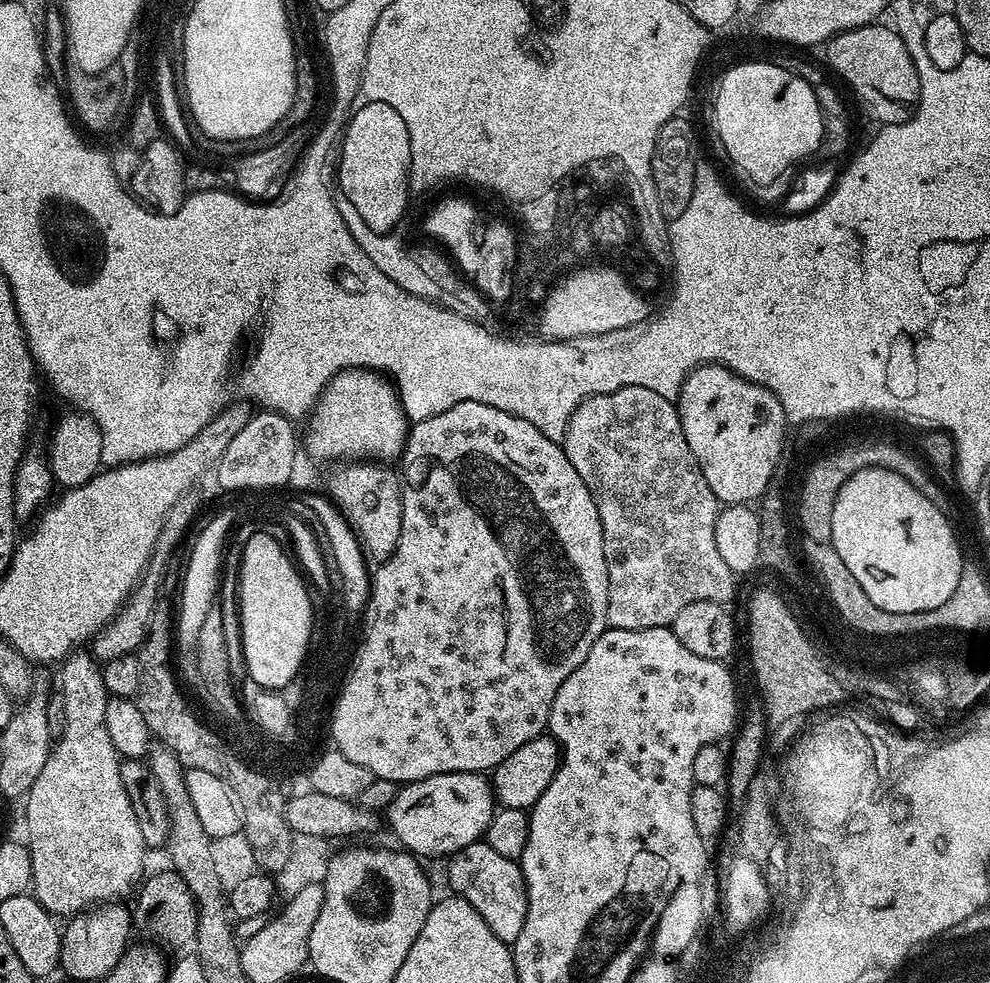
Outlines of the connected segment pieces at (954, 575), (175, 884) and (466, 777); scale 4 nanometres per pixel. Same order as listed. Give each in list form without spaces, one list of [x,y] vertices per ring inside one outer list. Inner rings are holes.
[[[887,466],[859,468],[844,482],[847,487],[837,501],[835,513],[836,545],[872,600],[881,604],[887,612],[903,616],[929,612],[942,606],[942,602],[954,594],[960,577],[965,575],[963,564],[966,561],[962,544],[960,546],[956,541],[956,532],[944,517],[945,509],[935,505],[919,488],[906,482],[902,474]]]
[[[176,871],[156,872],[150,876],[139,885],[135,893],[136,908],[134,904],[131,909],[135,931],[139,935],[141,932],[145,941],[164,950],[180,948],[183,944],[191,945],[196,939],[196,927],[199,924],[196,900],[191,890]]]
[[[447,772],[434,774],[430,778],[415,780],[412,784],[403,785],[397,791],[392,804],[386,809],[386,824],[392,827],[394,835],[400,839],[399,847],[412,853],[417,858],[424,856],[444,856],[451,858],[458,850],[477,843],[484,831],[490,826],[492,813],[498,805],[492,794],[492,786],[487,775],[478,772]]]

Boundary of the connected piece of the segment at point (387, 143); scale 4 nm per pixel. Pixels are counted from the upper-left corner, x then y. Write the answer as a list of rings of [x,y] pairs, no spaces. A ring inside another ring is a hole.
[[[372,102],[359,105],[348,118],[344,129],[344,140],[341,150],[350,148],[350,162],[352,162],[352,172],[356,176],[356,180],[364,182],[368,188],[368,196],[364,198],[370,206],[368,206],[368,224],[376,230],[384,230],[391,233],[399,224],[402,216],[406,212],[408,204],[410,204],[410,194],[388,194],[388,220],[382,226],[380,222],[376,222],[376,212],[378,208],[372,204],[378,204],[378,190],[394,190],[396,186],[400,186],[400,182],[396,178],[402,176],[402,192],[408,190],[408,174],[407,164],[410,155],[408,145],[407,132],[400,128],[402,116],[394,106],[389,106],[386,102]]]

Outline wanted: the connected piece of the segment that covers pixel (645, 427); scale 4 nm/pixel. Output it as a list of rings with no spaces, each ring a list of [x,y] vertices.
[[[622,386],[610,394],[594,394],[584,399],[570,414],[570,422],[566,426],[566,434],[562,441],[566,458],[570,458],[570,466],[578,470],[578,478],[586,482],[586,490],[594,498],[594,506],[598,506],[598,518],[602,522],[602,538],[606,550],[606,574],[608,575],[608,605],[606,618],[608,628],[621,628],[622,630],[642,630],[643,628],[666,628],[671,625],[678,613],[690,602],[714,602],[727,605],[728,599],[736,592],[737,577],[722,562],[722,554],[718,554],[718,542],[714,538],[716,515],[721,505],[710,490],[694,454],[690,450],[690,442],[686,442],[686,434],[682,434],[682,422],[677,405],[673,401],[662,398],[654,390],[646,390],[646,386]]]

